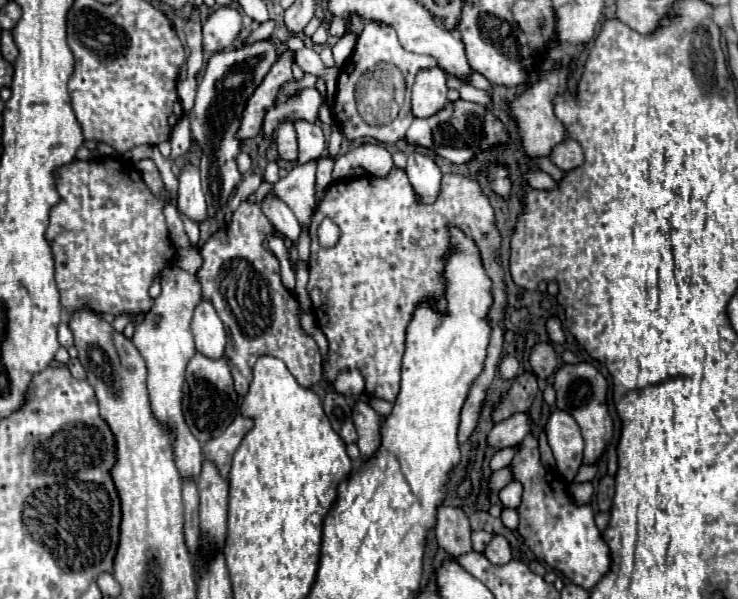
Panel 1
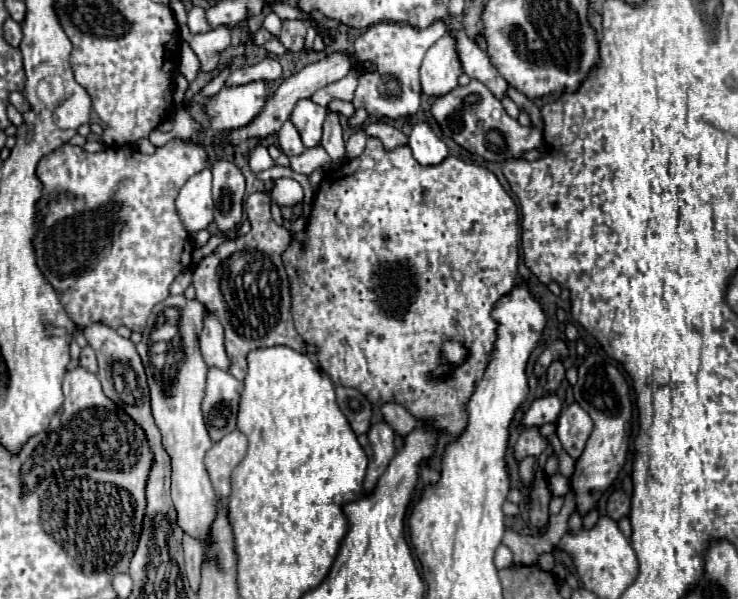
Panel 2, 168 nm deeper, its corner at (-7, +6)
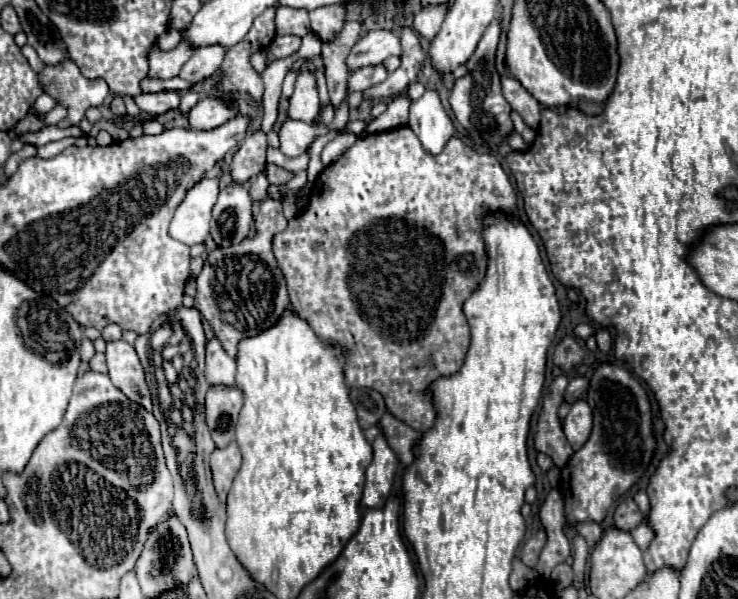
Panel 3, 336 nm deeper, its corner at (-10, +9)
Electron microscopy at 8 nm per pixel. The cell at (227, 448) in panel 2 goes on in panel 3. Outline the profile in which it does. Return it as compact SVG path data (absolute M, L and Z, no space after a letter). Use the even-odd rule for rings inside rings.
M230 443L224 449L216 449L210 457L214 487L216 487L220 503L226 503L226 495L228 495L232 481L240 469L240 461L242 461L242 457L240 457L236 443Z

